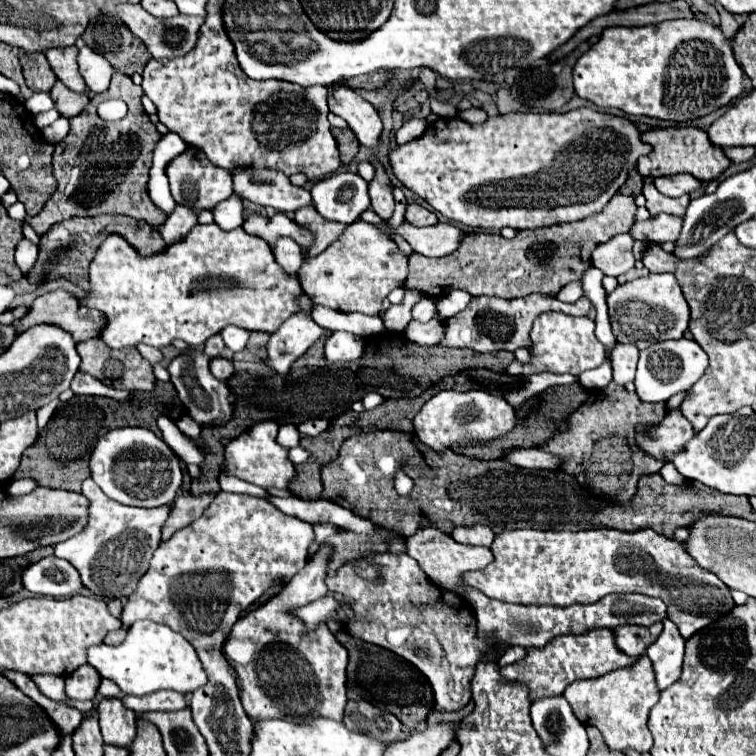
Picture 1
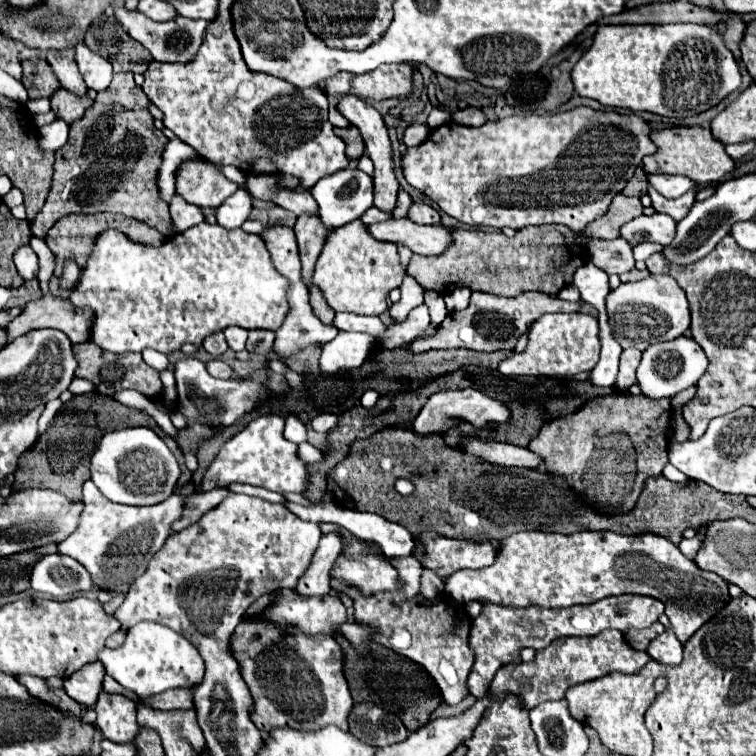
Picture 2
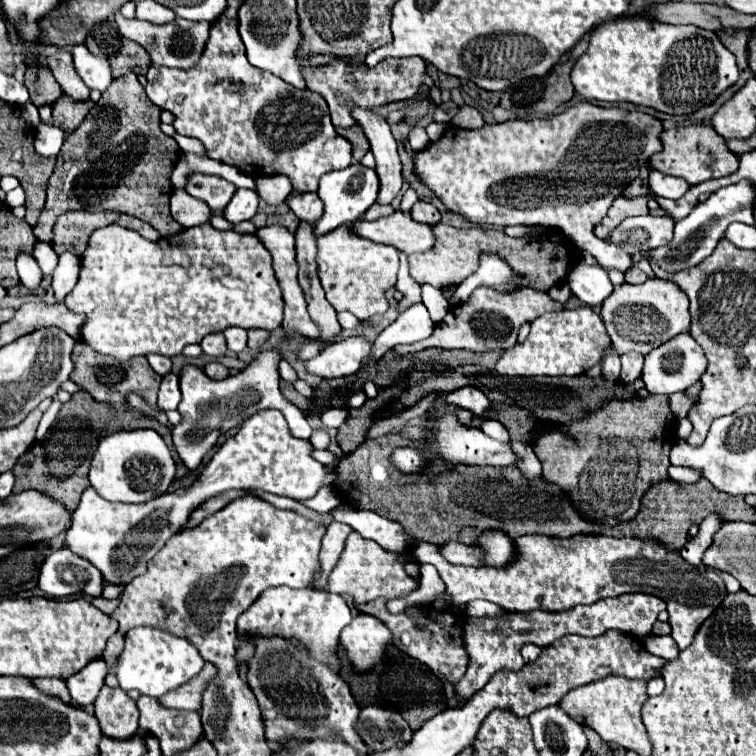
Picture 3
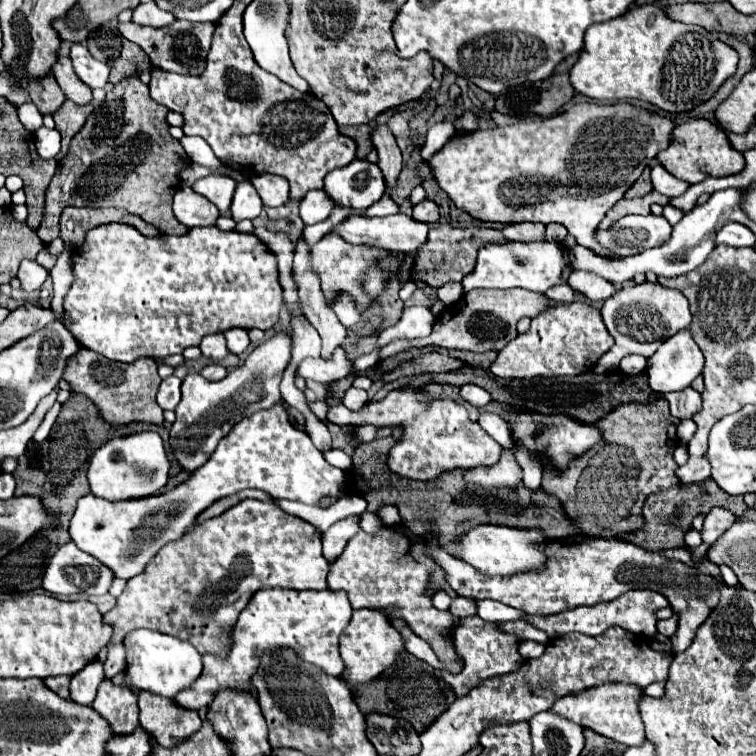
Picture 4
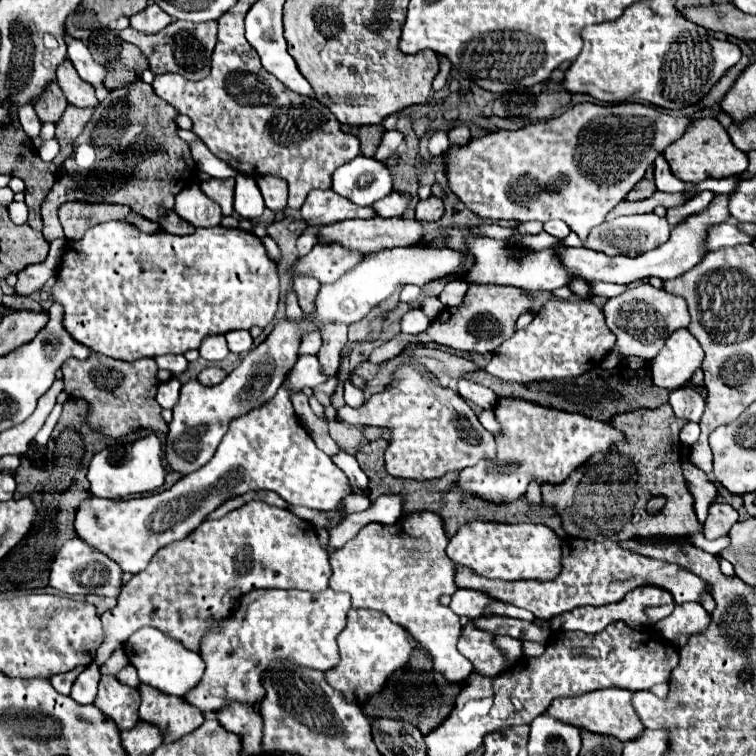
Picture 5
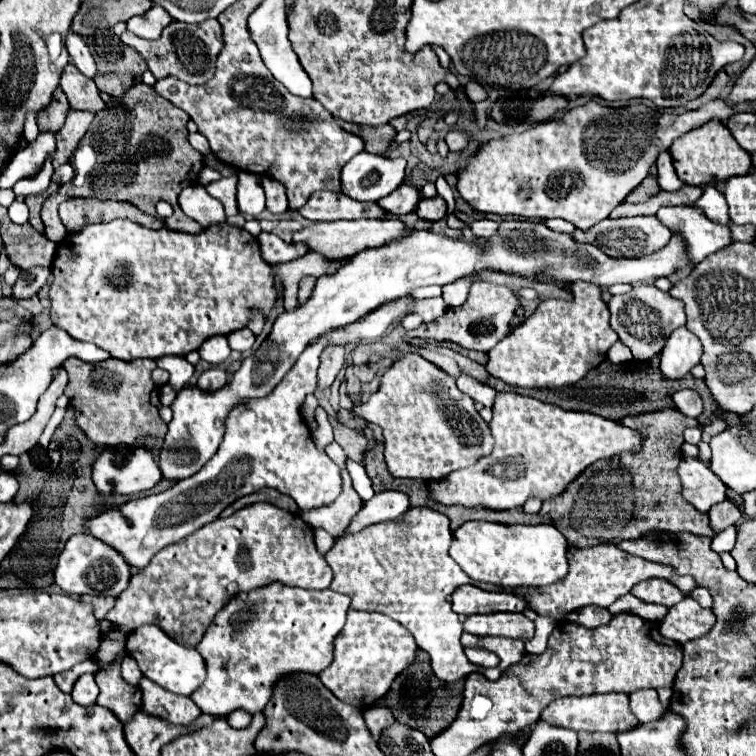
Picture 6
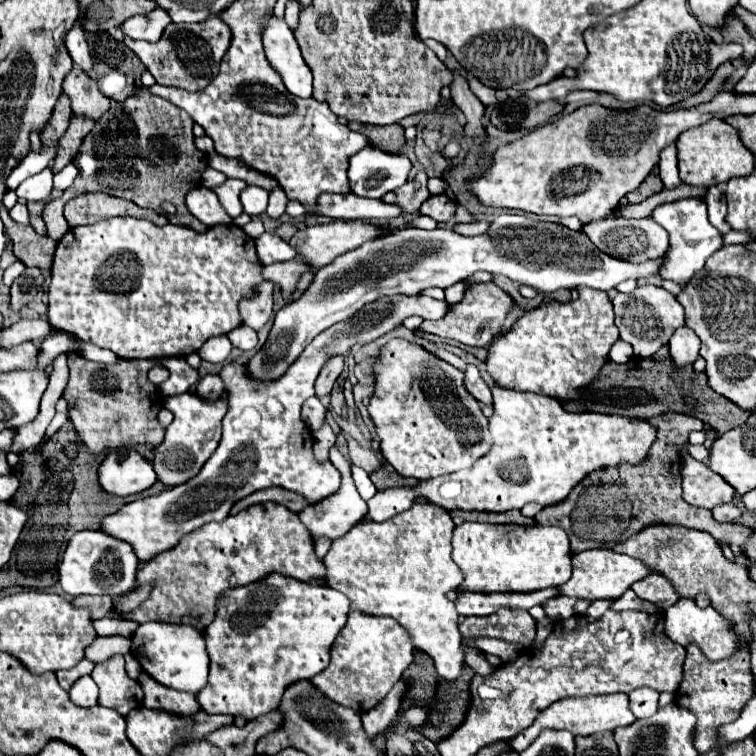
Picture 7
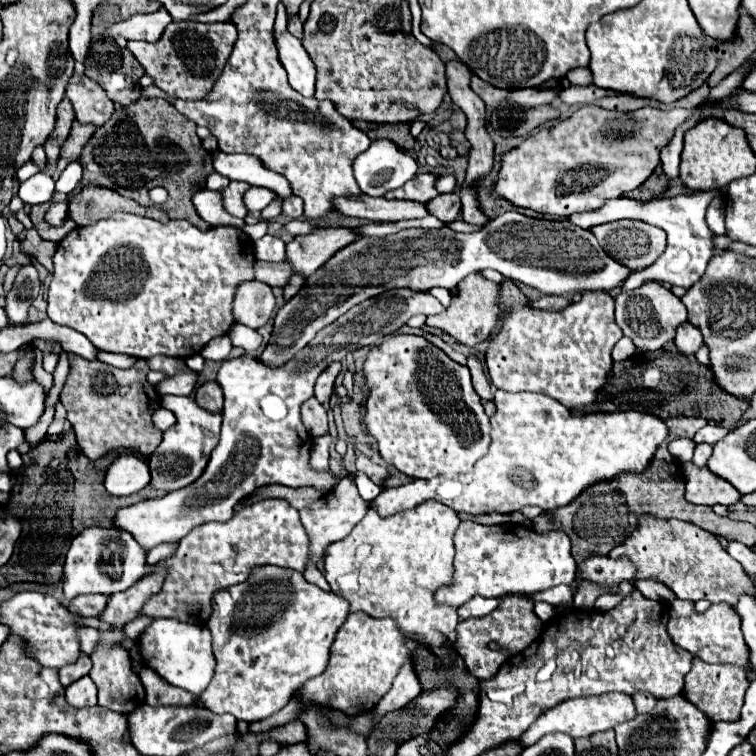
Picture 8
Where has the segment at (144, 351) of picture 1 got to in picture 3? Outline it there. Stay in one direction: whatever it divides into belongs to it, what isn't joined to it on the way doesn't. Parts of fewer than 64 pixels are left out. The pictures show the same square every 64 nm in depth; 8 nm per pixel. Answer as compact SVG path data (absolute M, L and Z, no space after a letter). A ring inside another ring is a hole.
M146 354L146 358L148 358L148 362L150 362L150 366L160 374L160 376L164 376L164 374L168 374L170 372L170 368L172 368L172 362L170 362L170 358L166 358L166 356L158 356L158 354Z

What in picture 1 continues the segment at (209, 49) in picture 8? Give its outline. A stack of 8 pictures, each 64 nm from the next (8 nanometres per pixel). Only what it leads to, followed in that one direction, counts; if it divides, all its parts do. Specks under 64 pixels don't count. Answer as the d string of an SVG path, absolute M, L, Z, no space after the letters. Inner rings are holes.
M130 2L116 4L116 14L132 30L132 34L136 34L146 44L152 58L178 58L188 54L196 46L200 24L204 22L204 18L200 16L184 16L184 14L178 14L174 18L152 18L140 4Z

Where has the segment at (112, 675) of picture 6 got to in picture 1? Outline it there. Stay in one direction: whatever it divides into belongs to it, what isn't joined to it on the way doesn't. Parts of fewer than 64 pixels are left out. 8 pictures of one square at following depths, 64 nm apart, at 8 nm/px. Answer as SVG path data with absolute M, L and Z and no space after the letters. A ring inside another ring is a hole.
M102 698L96 706L100 714L102 738L110 746L128 748L136 736L136 714L122 706L118 698Z

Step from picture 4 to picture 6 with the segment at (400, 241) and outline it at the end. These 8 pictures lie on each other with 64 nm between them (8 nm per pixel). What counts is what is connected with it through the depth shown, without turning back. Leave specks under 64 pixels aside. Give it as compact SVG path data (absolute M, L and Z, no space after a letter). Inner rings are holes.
M380 218L380 220L340 220L340 222L314 222L308 228L294 234L294 242L308 242L310 250L324 254L326 258L348 258L366 248L380 248L388 242L408 236L408 228L398 218Z

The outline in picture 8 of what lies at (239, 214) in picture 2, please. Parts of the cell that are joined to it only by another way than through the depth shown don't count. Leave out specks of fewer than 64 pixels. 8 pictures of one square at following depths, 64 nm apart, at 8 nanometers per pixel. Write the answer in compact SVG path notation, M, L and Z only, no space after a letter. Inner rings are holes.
M248 188L244 192L244 204L248 212L262 212L274 198L276 194L268 188Z

